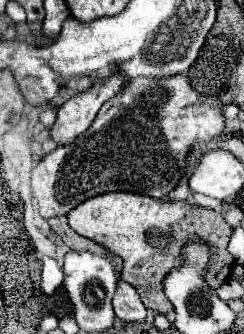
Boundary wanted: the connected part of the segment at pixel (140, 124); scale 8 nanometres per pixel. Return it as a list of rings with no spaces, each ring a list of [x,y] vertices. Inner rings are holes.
[[[139,77],[137,81],[131,81],[127,89],[115,95],[115,103],[105,103],[99,109],[93,125],[81,137],[77,137],[73,145],[57,147],[35,165],[31,187],[35,199],[39,201],[39,213],[43,219],[67,215],[85,199],[109,191],[133,191],[155,199],[167,199],[167,193],[181,179],[189,147],[217,137],[221,129],[223,117],[219,111],[219,101],[199,95],[189,85],[187,77],[167,77],[161,81],[145,81]]]

